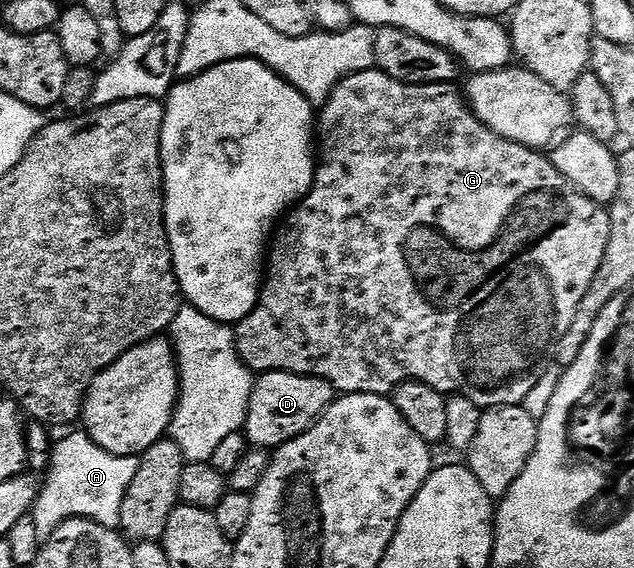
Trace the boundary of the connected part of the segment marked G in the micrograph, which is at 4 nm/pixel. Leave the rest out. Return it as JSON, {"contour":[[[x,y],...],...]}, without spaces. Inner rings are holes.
{"contour":[[[373,69],[347,75],[330,93],[330,97],[318,111],[319,159],[312,188],[295,207],[291,208],[290,214],[279,224],[278,230],[271,240],[270,250],[266,255],[266,278],[260,289],[260,299],[254,305],[251,313],[234,327],[236,348],[240,354],[240,359],[248,366],[249,371],[253,373],[285,371],[295,375],[318,377],[327,381],[337,392],[346,395],[383,395],[388,397],[402,384],[413,382],[430,385],[434,389],[444,392],[445,396],[470,397],[470,401],[474,401],[474,405],[478,405],[481,409],[519,407],[523,404],[526,393],[530,393],[530,389],[534,389],[538,377],[544,372],[546,363],[544,358],[547,355],[549,358],[555,352],[556,342],[560,340],[562,333],[566,333],[566,329],[570,329],[570,321],[574,321],[574,313],[578,313],[578,305],[582,305],[582,297],[586,297],[586,289],[590,289],[590,281],[594,281],[594,273],[598,273],[598,265],[602,265],[602,257],[606,253],[606,245],[610,241],[609,208],[594,202],[593,199],[586,197],[578,189],[574,189],[574,185],[570,185],[570,181],[566,181],[566,177],[562,177],[562,173],[558,173],[558,169],[552,164],[551,158],[547,154],[531,147],[524,147],[521,143],[504,139],[486,125],[482,125],[482,121],[478,121],[478,117],[468,106],[465,92],[461,88],[459,91],[458,88],[456,83],[414,85],[413,83],[394,81],[394,77],[390,77],[378,69]]]}

